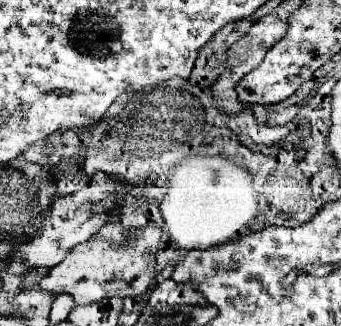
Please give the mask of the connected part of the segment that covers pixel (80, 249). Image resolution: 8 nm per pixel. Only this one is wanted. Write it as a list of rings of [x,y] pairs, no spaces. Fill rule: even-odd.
[[[144,227],[136,231],[136,237],[130,239],[130,245],[110,245],[108,241],[86,241],[76,245],[62,263],[54,265],[48,275],[40,281],[40,289],[58,297],[68,293],[74,297],[74,305],[86,305],[100,301],[104,297],[138,297],[154,287],[154,271],[150,257],[158,249],[162,231],[156,227]]]

